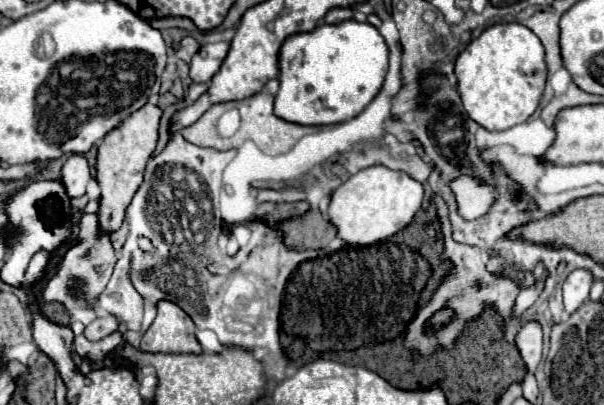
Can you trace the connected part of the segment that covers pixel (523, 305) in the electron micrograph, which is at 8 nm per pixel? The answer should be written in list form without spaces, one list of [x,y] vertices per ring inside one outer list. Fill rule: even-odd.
[[[547,272],[543,274],[543,278],[539,282],[535,282],[533,286],[529,286],[527,290],[521,290],[521,294],[517,296],[517,302],[515,302],[515,314],[521,314],[525,312],[533,302],[535,298],[543,292],[543,286],[545,286],[545,280],[547,280]]]

